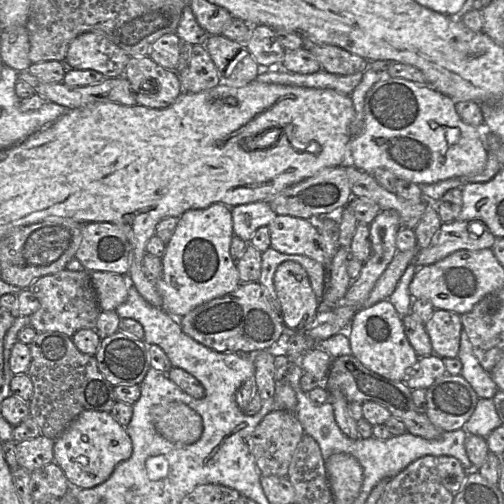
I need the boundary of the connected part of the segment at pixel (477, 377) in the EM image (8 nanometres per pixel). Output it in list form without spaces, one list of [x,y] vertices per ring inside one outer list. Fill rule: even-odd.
[[[464,329],[461,331],[460,348],[457,358],[462,363],[461,376],[471,385],[479,398],[492,399],[498,390],[497,385],[480,365],[473,353],[469,337]]]

